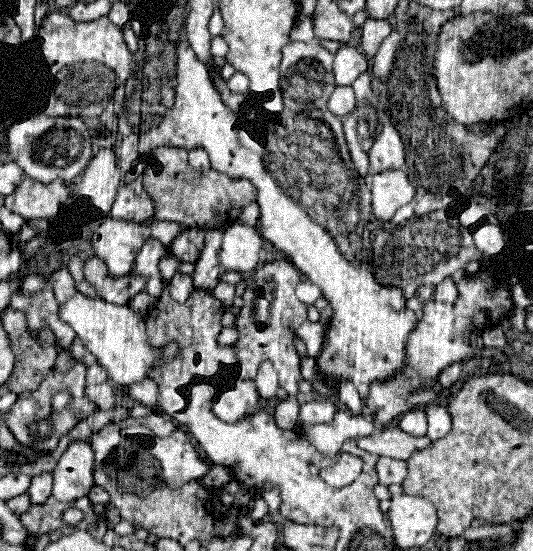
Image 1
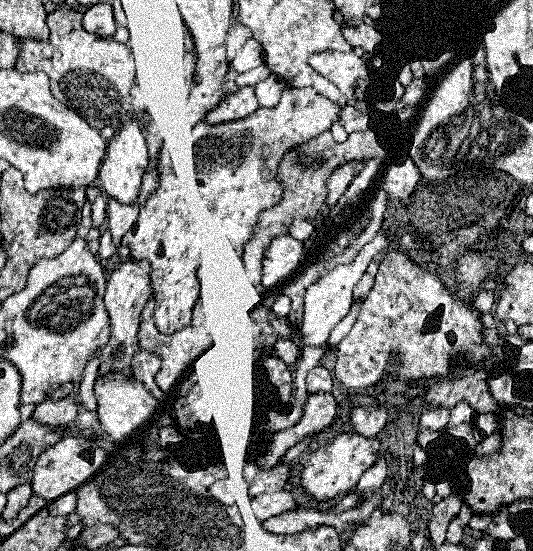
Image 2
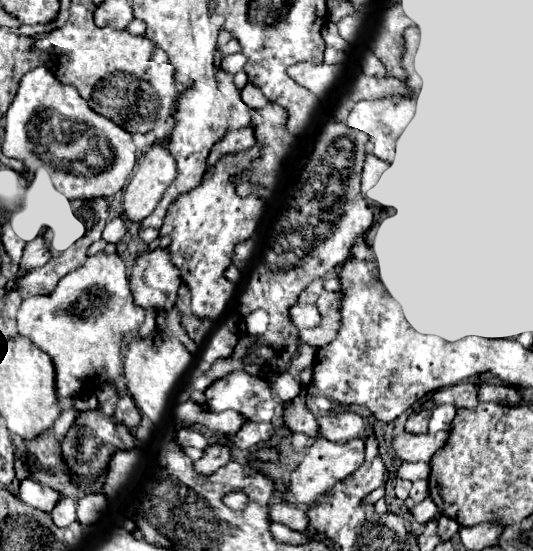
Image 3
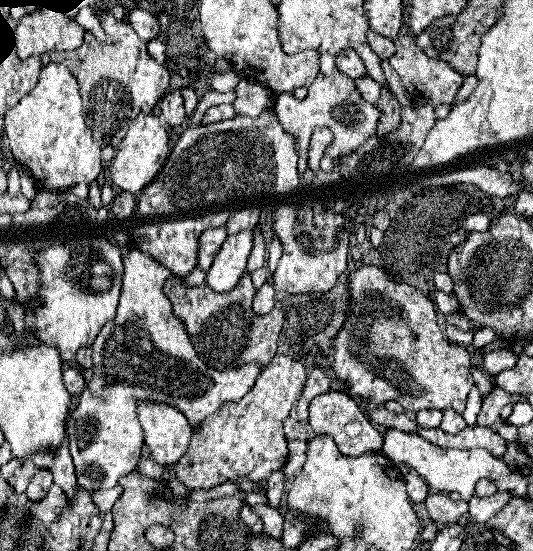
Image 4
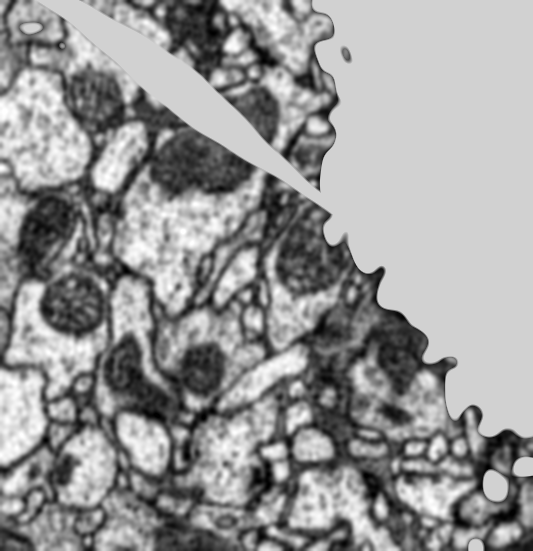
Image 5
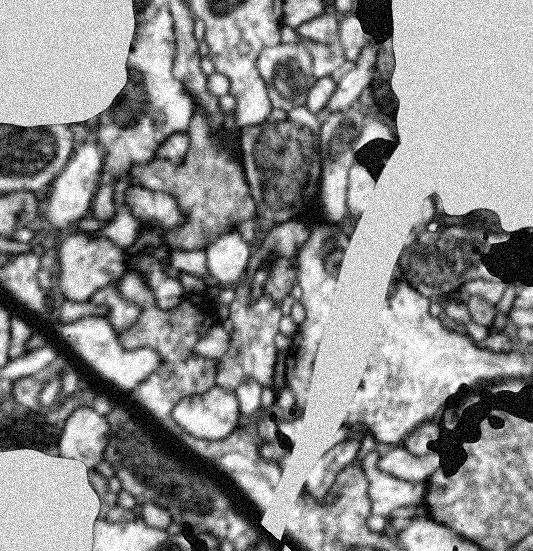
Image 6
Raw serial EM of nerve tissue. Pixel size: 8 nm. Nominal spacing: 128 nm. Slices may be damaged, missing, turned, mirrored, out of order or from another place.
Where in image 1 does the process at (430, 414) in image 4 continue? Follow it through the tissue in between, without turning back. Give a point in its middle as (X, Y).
(414, 423)

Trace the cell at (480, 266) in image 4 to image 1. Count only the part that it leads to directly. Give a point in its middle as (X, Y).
(493, 337)

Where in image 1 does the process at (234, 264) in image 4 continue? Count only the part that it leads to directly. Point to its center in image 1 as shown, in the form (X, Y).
(241, 248)

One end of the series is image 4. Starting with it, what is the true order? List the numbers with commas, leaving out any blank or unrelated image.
4, 5, 2, 3, 6, 1

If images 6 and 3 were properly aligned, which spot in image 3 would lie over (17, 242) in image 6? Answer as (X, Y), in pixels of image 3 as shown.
(86, 244)

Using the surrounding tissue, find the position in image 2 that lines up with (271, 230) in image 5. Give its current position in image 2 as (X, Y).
(308, 232)

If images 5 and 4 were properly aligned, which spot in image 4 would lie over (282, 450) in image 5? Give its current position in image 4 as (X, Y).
(290, 422)

